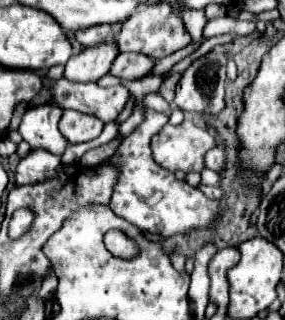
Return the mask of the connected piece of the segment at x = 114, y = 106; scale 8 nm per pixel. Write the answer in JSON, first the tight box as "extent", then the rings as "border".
{"extent":[51,79,129,123],"border":[[[67,79],[51,83],[51,93],[59,107],[95,115],[103,123],[114,121],[129,99],[123,85],[99,87],[97,83],[73,83]]]}

